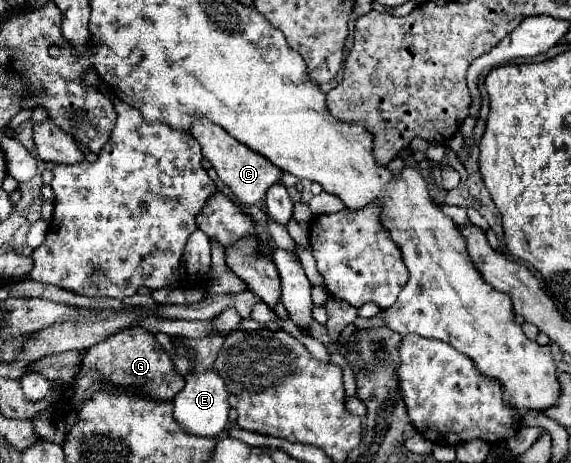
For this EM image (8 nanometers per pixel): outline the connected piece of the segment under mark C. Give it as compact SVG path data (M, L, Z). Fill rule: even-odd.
M196 119L190 127L192 137L200 143L202 147L202 155L210 161L210 165L216 169L220 181L246 205L252 203L260 203L264 201L266 189L272 187L274 183L278 183L282 179L282 171L278 167L274 167L266 157L262 157L260 153L252 151L250 147L246 147L244 143L238 143L232 135L228 135L222 127L210 123L208 119Z

